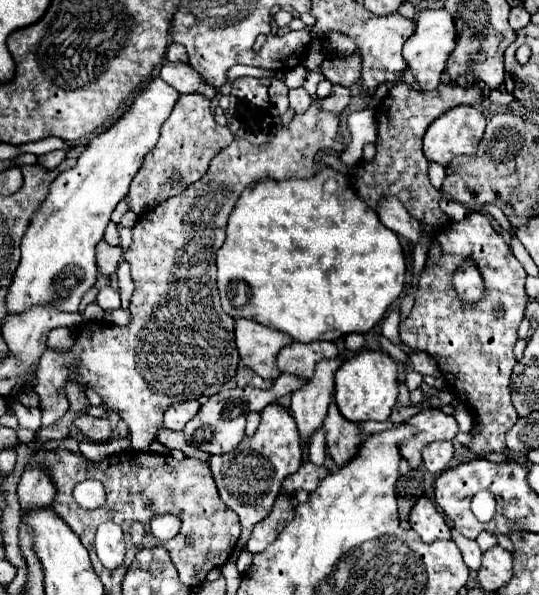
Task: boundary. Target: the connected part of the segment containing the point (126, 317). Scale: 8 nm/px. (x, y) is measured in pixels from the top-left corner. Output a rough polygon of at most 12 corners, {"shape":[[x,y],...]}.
{"shape":[[122,308],[106,312],[108,322],[126,326],[130,312]]}

